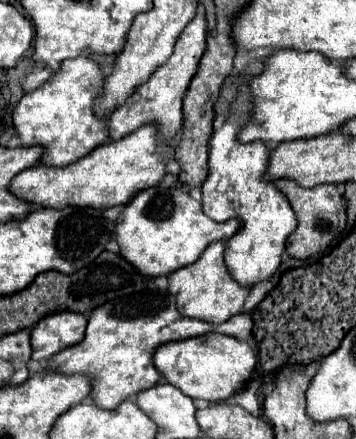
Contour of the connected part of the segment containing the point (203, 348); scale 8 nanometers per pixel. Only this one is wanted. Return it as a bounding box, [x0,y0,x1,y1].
[152,332,256,402]

